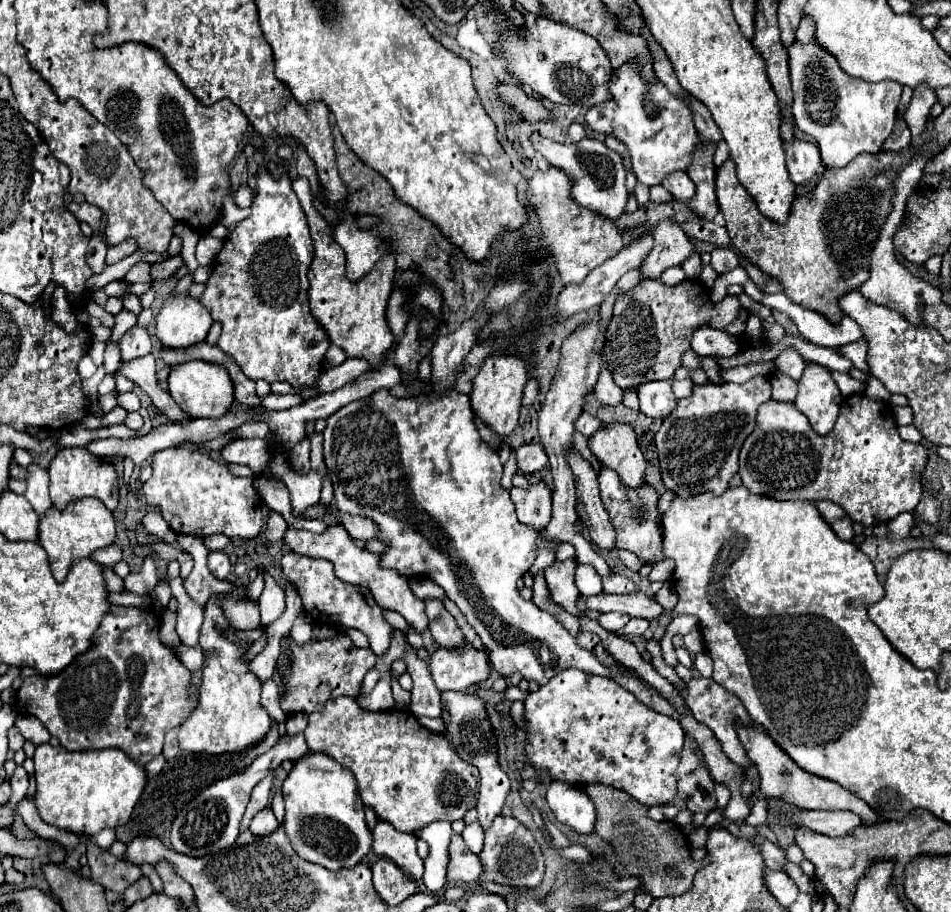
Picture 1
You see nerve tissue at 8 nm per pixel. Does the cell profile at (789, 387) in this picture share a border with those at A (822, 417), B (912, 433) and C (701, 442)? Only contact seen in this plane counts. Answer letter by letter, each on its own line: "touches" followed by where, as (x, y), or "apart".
A: touches (797, 391)
B: apart
C: touches (771, 387)

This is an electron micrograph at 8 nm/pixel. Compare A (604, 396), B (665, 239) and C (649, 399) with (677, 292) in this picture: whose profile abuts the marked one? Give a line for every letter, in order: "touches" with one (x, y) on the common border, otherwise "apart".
A: touches (613, 378)
B: touches (650, 281)
C: touches (654, 381)

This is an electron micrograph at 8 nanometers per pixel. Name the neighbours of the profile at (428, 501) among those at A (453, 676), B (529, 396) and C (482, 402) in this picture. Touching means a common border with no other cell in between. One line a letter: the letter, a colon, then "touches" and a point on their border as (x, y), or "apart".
A: touches (488, 656)
B: apart
C: touches (470, 405)

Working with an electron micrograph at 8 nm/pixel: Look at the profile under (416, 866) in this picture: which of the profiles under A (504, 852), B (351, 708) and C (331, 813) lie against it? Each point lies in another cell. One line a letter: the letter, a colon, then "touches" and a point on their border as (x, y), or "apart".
A: apart
B: touches (394, 827)
C: touches (372, 840)

